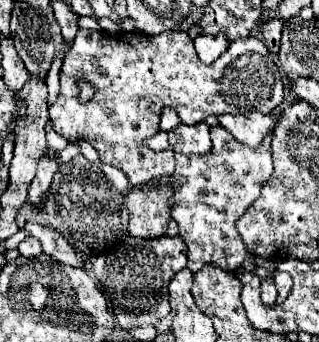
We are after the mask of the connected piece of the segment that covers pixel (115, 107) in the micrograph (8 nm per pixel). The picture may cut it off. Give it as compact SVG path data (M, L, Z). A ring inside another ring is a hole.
M79 30L71 50L67 52L61 68L61 94L57 100L49 106L49 118L55 128L65 140L83 138L87 140L101 156L103 162L119 168L131 186L145 184L149 180L171 176L175 170L175 158L171 150L165 152L153 152L149 150L143 140L153 136L157 132L159 114L165 106L173 106L181 119L187 125L199 123L209 116L217 114L249 114L249 112L261 112L269 114L273 112L285 98L285 82L283 74L277 66L275 54L269 54L267 46L249 36L241 38L229 44L229 48L213 62L211 66L205 66L197 54L191 38L187 32L165 32L159 36L145 36L141 32L121 32L117 36L109 36L107 32L91 32L91 30ZM77 78L85 78L87 82L93 82L95 96L93 102L87 102L81 106L77 102Z

